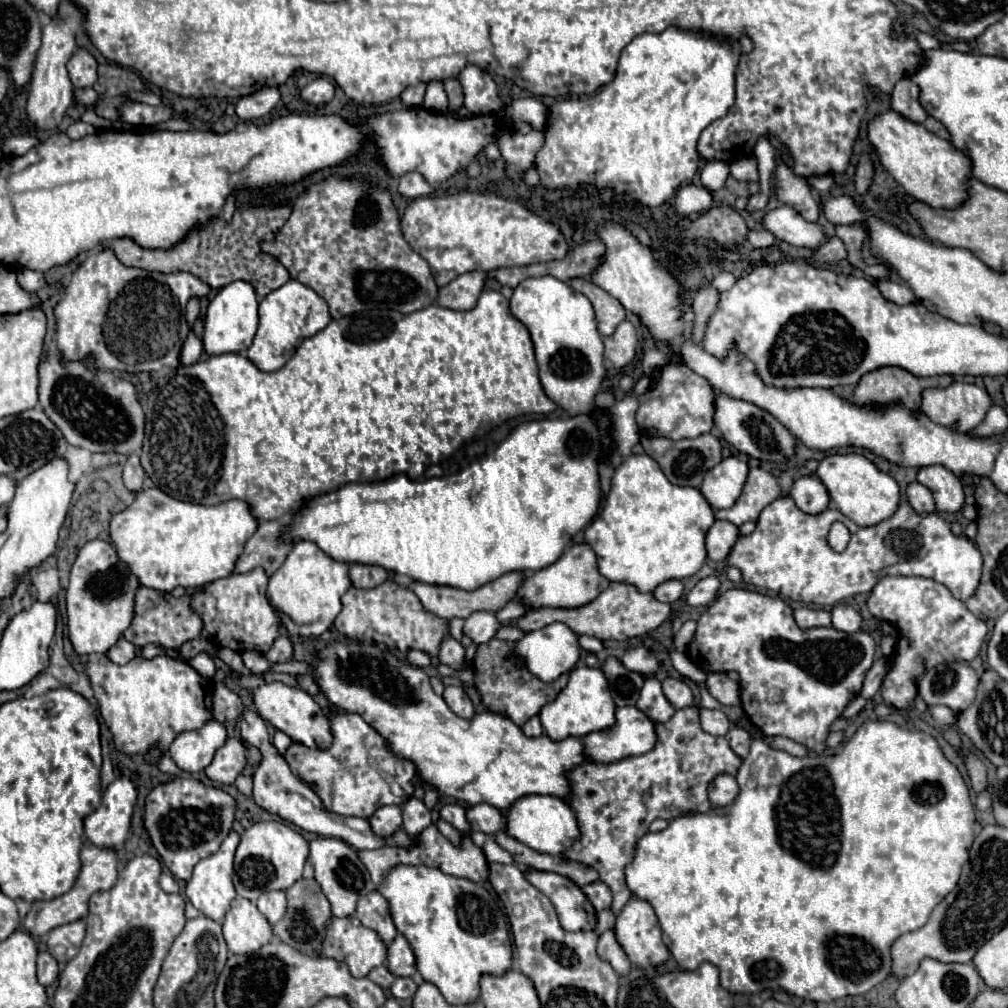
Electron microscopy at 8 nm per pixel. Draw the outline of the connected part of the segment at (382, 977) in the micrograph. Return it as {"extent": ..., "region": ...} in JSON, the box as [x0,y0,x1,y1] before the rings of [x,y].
{"extent":[368,966,394,990],"region":[[[378,966],[378,968],[374,968],[374,970],[368,974],[368,978],[370,978],[372,982],[376,982],[378,986],[382,986],[384,990],[388,990],[388,988],[392,986],[392,982],[394,982],[394,976],[388,972],[386,966]]]}

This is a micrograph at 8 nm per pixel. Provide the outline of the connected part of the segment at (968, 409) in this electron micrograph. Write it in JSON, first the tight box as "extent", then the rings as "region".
{"extent":[922,382,992,430],"region":[[[952,382],[946,388],[926,388],[922,392],[922,412],[936,424],[974,430],[986,416],[992,400],[976,384]]]}

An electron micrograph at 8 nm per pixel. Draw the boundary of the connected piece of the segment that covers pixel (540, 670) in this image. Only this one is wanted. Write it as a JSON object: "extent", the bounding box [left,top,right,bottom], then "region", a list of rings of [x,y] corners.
{"extent":[514,622,580,682],"region":[[[554,622],[550,626],[544,626],[542,630],[534,630],[526,634],[522,640],[514,644],[514,656],[524,658],[528,670],[542,678],[544,682],[554,682],[560,674],[570,672],[578,658],[580,658],[580,644],[578,644],[578,634],[572,632],[566,624]]]}

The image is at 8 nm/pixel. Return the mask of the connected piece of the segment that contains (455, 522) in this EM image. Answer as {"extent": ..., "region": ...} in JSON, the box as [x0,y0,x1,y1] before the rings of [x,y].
{"extent":[286,414,600,590],"region":[[[580,414],[574,418],[554,418],[554,420],[532,420],[526,424],[520,424],[492,454],[474,460],[468,468],[460,470],[452,476],[442,478],[430,478],[430,480],[410,480],[406,474],[398,474],[394,478],[382,480],[382,482],[366,482],[366,484],[350,484],[342,490],[336,490],[334,494],[324,494],[318,498],[312,498],[294,518],[290,524],[286,538],[290,540],[312,540],[316,542],[328,556],[340,562],[366,562],[366,564],[378,564],[386,570],[392,570],[396,574],[404,574],[416,582],[434,584],[434,586],[452,586],[460,590],[476,590],[486,582],[492,582],[500,578],[506,572],[514,570],[542,570],[550,564],[554,564],[564,546],[570,542],[570,538],[586,528],[586,524],[594,518],[600,506],[600,482],[598,482],[598,456],[600,456],[600,438],[598,438],[598,426],[590,414]]]}

